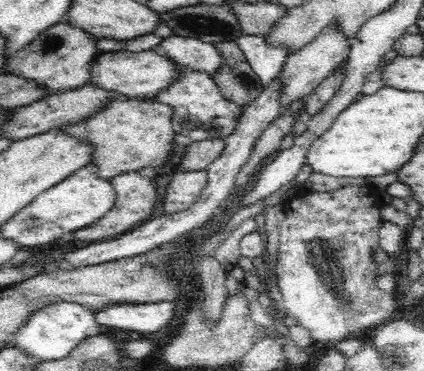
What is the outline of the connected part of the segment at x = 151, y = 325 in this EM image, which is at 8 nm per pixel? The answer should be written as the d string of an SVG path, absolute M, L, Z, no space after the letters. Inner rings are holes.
M172 301L142 302L141 304L114 304L94 312L96 323L132 329L140 333L156 333L171 323L176 311Z

